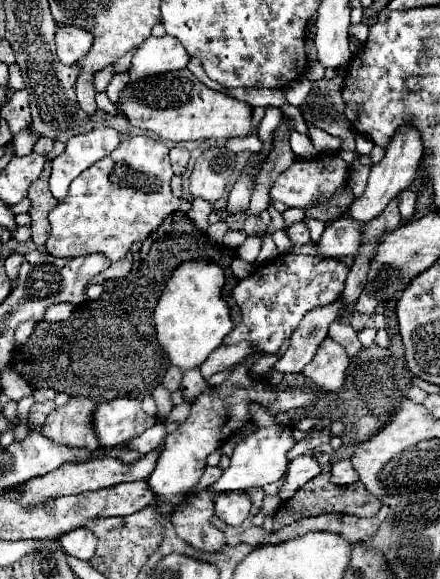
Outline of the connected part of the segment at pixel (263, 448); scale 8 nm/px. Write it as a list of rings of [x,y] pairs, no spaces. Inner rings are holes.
[[[268,427],[258,429],[254,433],[238,433],[236,435],[236,447],[232,453],[232,465],[224,469],[222,477],[210,485],[208,489],[214,493],[228,493],[228,491],[248,491],[252,487],[264,487],[268,483],[278,481],[286,471],[286,453],[292,449],[294,439],[290,431],[282,427]]]

